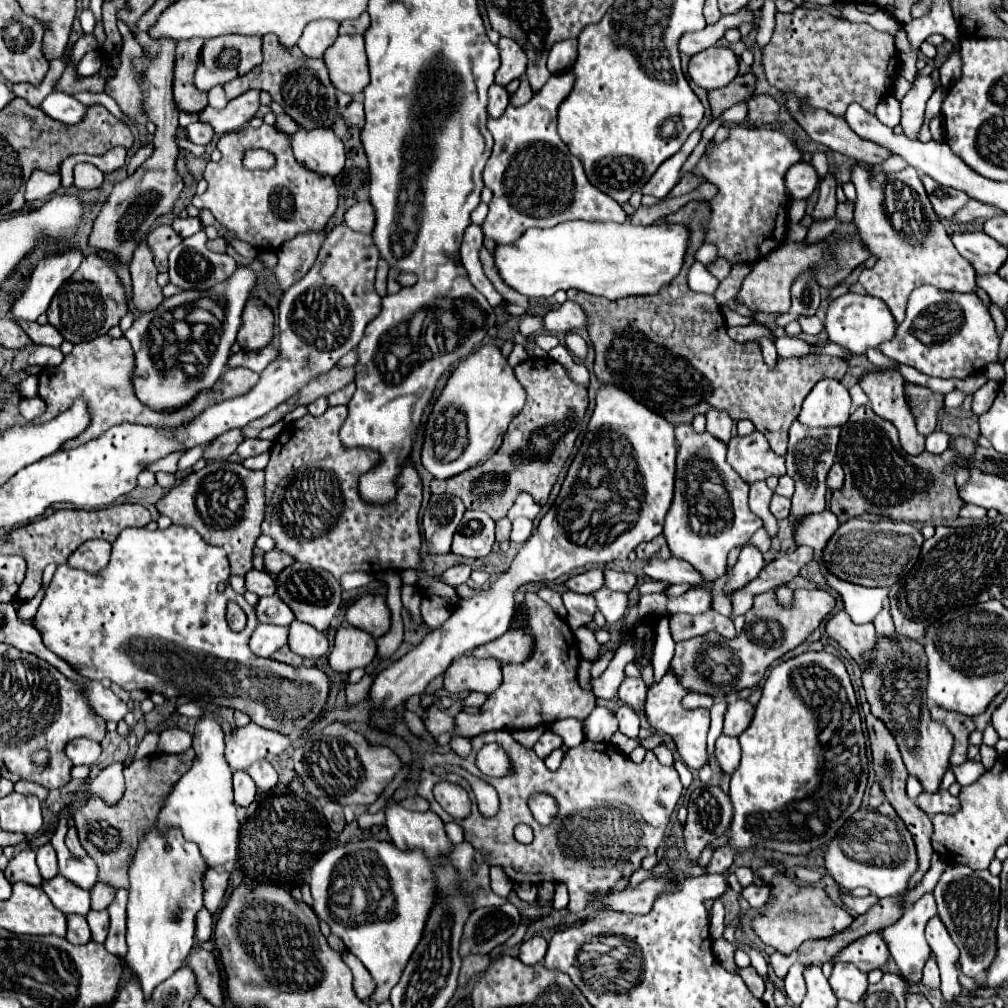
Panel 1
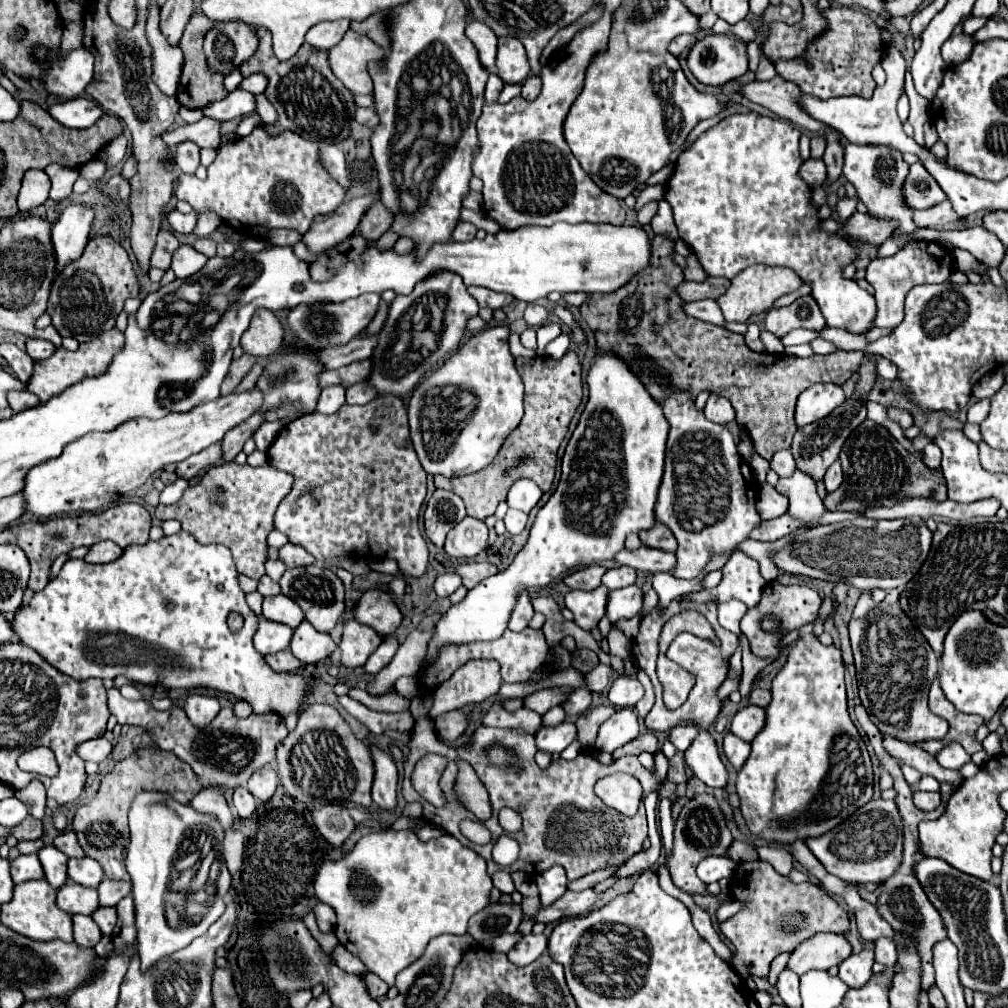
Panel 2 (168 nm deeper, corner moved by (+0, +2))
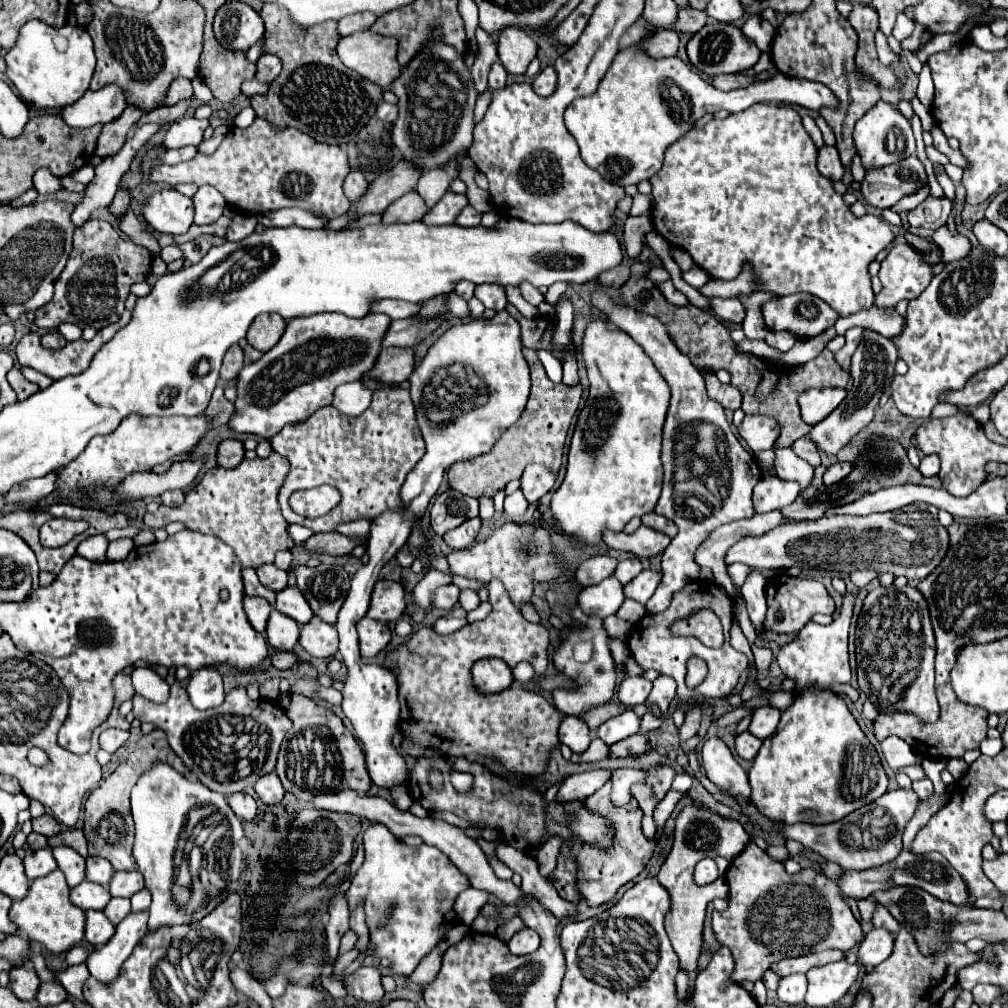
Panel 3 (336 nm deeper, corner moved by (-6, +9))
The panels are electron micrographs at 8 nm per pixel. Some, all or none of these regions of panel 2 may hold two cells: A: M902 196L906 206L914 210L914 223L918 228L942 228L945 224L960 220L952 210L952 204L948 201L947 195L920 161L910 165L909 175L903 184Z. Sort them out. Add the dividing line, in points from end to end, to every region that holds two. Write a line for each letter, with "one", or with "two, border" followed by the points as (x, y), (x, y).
A: two, border (946, 199), (929, 207), (914, 211)

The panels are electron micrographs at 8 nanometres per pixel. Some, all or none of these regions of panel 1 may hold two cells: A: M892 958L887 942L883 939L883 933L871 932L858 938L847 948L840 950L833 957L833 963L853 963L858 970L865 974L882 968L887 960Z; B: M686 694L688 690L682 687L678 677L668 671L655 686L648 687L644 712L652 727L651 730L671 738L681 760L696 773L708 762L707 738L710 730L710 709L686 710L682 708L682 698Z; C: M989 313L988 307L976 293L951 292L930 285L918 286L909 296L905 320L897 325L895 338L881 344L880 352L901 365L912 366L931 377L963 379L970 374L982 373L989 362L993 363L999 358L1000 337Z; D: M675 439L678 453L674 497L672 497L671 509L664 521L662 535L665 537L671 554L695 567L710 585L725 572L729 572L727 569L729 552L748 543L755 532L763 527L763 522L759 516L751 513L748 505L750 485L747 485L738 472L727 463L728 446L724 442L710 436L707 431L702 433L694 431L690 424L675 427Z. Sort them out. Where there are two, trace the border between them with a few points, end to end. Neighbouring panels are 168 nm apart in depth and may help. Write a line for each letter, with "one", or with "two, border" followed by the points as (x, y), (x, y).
A: one
B: one
C: one
D: one

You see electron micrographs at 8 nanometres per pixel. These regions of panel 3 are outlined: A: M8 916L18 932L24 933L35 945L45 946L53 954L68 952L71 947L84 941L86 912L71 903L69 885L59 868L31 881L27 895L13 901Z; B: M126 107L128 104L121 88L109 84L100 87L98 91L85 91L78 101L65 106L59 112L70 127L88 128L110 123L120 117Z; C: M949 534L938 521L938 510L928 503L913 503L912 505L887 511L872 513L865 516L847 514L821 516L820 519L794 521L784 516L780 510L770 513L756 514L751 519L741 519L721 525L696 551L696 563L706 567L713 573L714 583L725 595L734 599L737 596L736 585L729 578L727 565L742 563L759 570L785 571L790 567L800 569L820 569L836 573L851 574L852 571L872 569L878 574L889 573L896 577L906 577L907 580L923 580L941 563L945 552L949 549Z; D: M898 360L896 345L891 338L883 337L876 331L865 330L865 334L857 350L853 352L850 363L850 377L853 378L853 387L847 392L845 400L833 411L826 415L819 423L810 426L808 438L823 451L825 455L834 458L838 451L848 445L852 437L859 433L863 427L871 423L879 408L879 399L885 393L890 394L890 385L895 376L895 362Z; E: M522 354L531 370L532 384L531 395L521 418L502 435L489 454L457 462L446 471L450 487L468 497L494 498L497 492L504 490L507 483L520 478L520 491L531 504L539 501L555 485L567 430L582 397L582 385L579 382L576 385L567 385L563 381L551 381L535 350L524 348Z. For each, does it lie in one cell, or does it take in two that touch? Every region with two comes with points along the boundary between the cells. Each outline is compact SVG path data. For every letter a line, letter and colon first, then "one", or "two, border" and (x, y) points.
A: one
B: one
C: two, border (792, 521), (783, 522), (758, 536), (739, 539), (725, 553), (727, 564)
D: one
E: two, border (555, 474), (546, 466), (533, 462), (522, 471), (520, 478)

